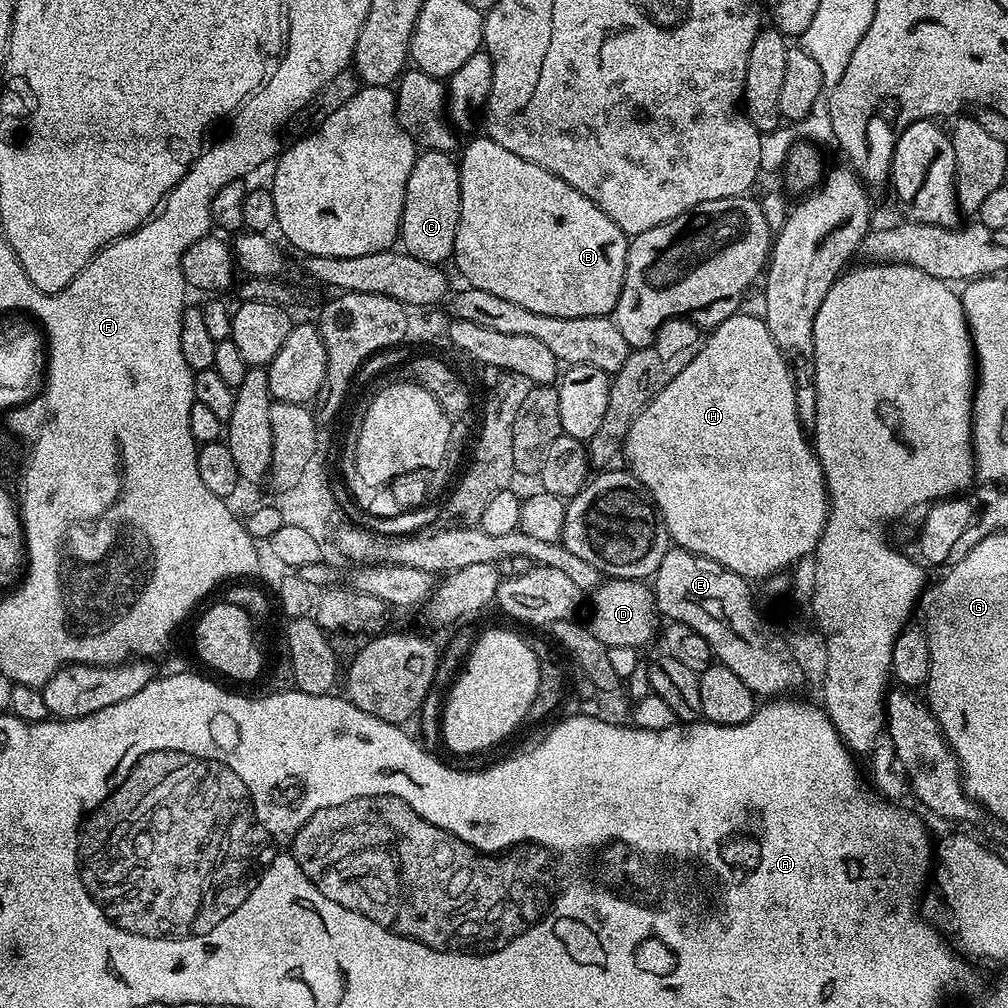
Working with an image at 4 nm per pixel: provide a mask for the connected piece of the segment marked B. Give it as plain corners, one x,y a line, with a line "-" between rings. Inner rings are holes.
487,138
472,140
459,153
460,170
460,217
458,230
454,238
452,260
456,268
465,276
467,283
478,290
487,290
498,298
507,298
525,310
534,310
534,314
550,314
554,318
586,318
587,316
611,317
616,311
616,303
622,290
622,282
626,274
626,258
628,257
629,237
603,212
586,194
578,194
570,182
562,182
558,174
550,174
550,170
542,170
542,166
534,166
534,162
526,162
526,158
518,158
518,154
510,154
506,146
498,146
498,142

